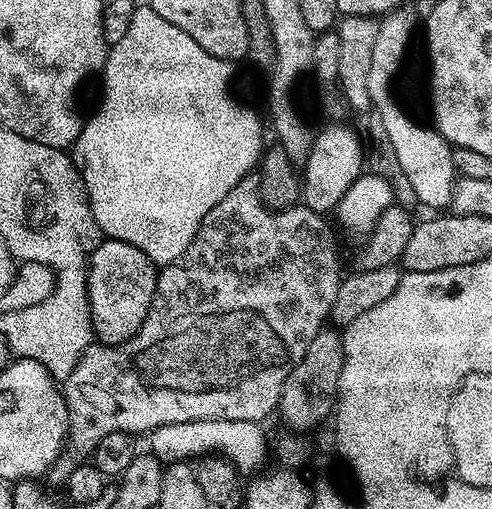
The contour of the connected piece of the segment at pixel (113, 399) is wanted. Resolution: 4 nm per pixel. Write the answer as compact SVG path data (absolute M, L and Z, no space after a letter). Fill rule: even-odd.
M248 175L239 180L237 187L233 187L233 191L229 191L229 195L225 195L225 199L221 199L221 203L217 203L217 207L213 207L209 215L205 215L205 219L199 224L197 235L189 243L186 251L172 265L164 265L158 270L155 298L149 307L149 315L145 323L141 323L137 335L120 345L102 343L88 345L87 350L80 355L79 361L73 367L73 371L61 382L69 415L67 432L69 444L51 466L49 477L59 483L66 482L68 475L81 463L81 459L90 458L94 454L97 443L101 443L101 439L105 439L105 435L110 433L146 435L152 429L165 427L169 423L189 423L201 419L266 422L266 417L270 413L274 414L279 408L281 387L285 387L285 379L289 379L289 371L293 371L293 367L301 363L305 355L305 347L309 347L309 343L313 343L320 329L324 328L325 322L331 316L331 308L335 306L337 300L337 287L341 280L339 253L335 250L335 237L327 226L327 220L324 214L314 213L302 203L296 203L289 209L271 209L263 203L258 176Z

